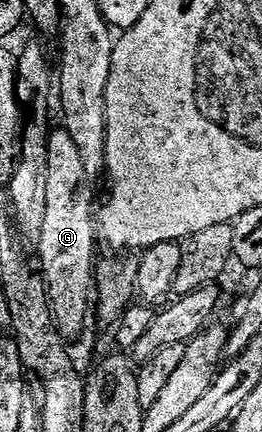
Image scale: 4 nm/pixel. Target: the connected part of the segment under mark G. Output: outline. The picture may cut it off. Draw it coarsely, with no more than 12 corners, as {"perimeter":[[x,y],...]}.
{"perimeter":[[47,134],[37,238],[55,328],[85,328],[97,273],[92,174]]}

